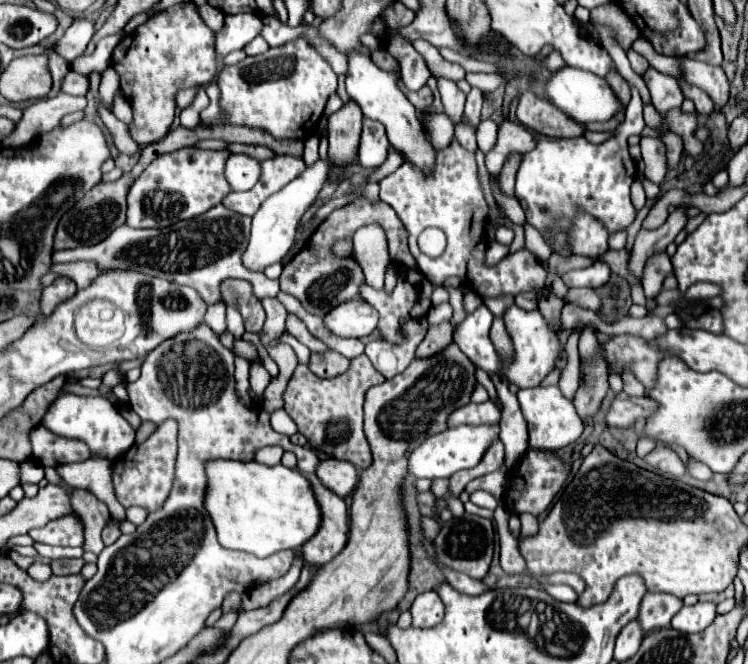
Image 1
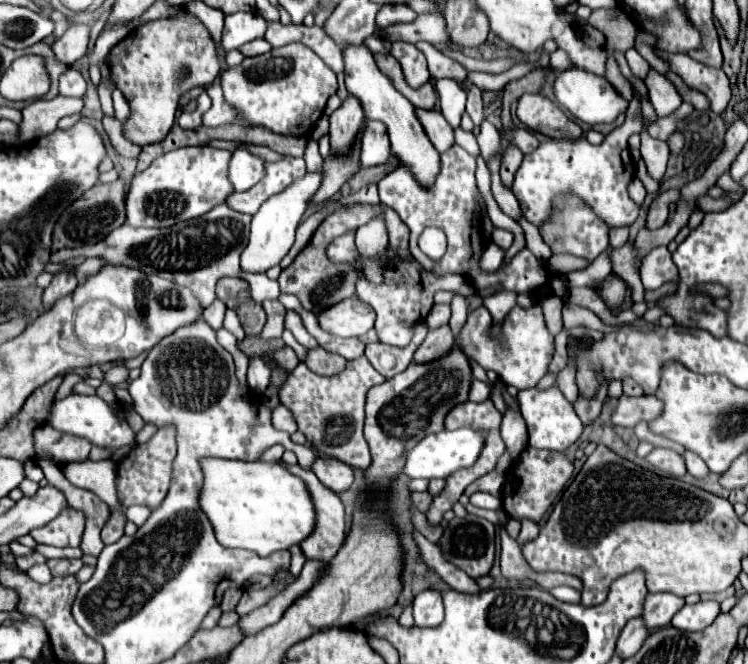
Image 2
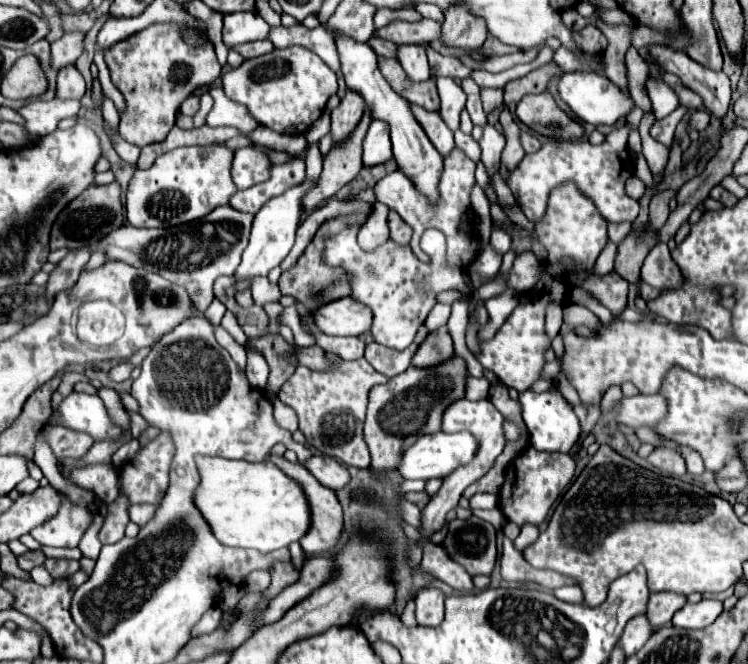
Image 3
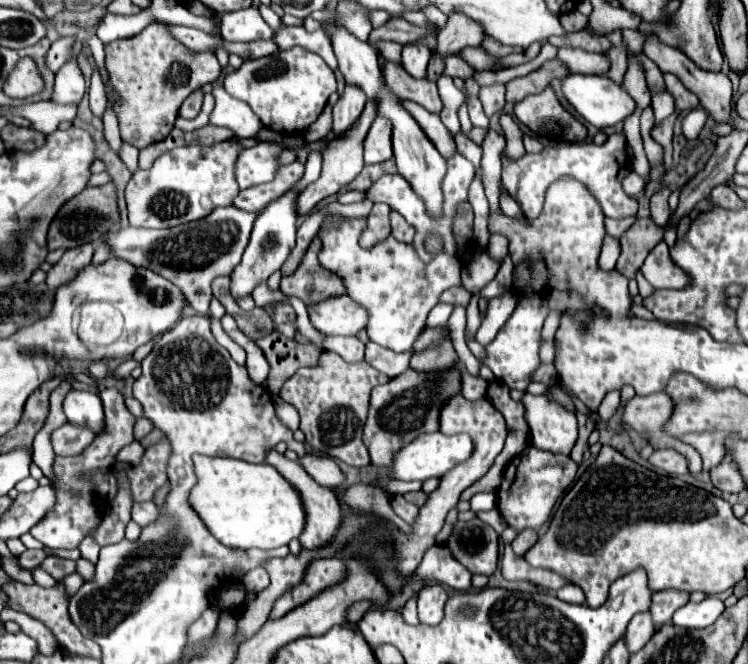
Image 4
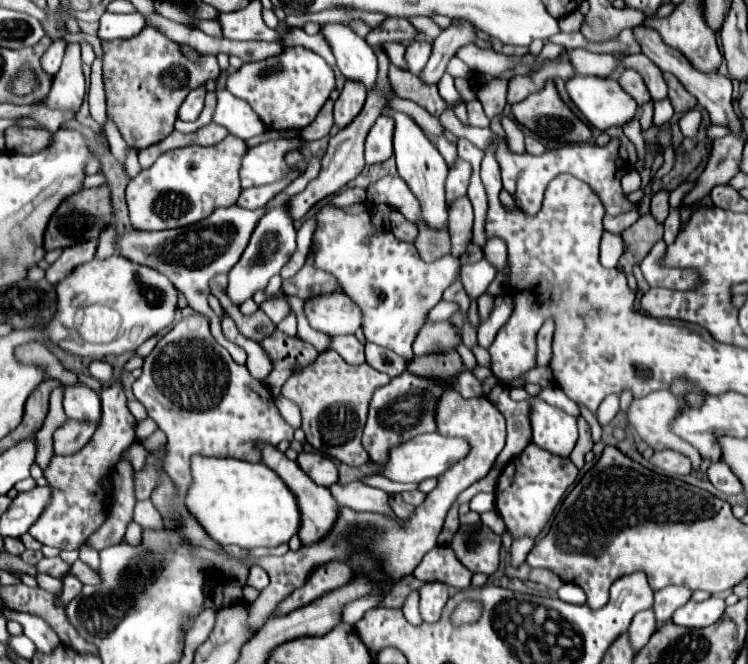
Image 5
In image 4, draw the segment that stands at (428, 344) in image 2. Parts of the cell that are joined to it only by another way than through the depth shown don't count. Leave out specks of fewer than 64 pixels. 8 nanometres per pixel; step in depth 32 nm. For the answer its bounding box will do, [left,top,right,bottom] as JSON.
[410,342,458,372]

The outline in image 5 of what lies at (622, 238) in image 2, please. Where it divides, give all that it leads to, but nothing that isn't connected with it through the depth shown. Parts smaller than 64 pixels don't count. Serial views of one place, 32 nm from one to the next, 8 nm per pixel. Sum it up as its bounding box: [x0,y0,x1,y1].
[604,210,640,232]

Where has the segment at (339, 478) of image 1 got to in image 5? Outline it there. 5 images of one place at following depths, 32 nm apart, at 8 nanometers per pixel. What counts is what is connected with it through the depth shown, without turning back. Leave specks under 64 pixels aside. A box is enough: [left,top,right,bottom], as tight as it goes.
[296,452,338,486]

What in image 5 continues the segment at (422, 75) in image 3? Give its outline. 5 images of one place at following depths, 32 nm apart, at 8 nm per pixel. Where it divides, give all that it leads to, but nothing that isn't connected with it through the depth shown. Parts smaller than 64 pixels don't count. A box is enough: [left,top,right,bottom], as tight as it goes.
[406,40,432,74]

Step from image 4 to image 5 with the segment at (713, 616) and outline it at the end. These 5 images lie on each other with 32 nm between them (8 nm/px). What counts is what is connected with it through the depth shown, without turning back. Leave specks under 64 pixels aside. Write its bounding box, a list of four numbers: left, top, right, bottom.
[674,598,726,628]

